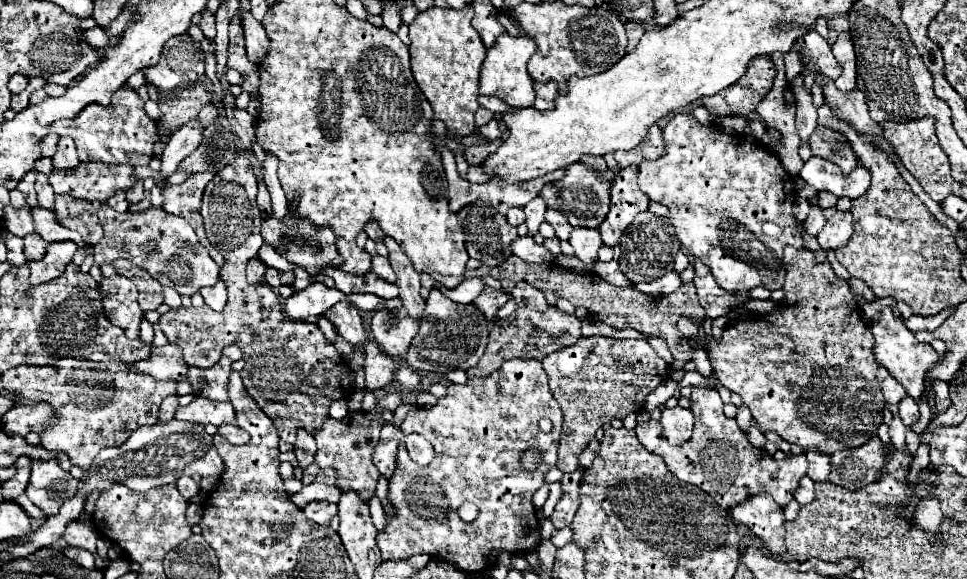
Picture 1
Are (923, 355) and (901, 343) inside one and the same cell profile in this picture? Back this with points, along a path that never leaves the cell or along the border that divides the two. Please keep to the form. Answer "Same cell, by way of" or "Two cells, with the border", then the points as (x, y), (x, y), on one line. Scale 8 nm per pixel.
Same cell, by way of (911, 351)

